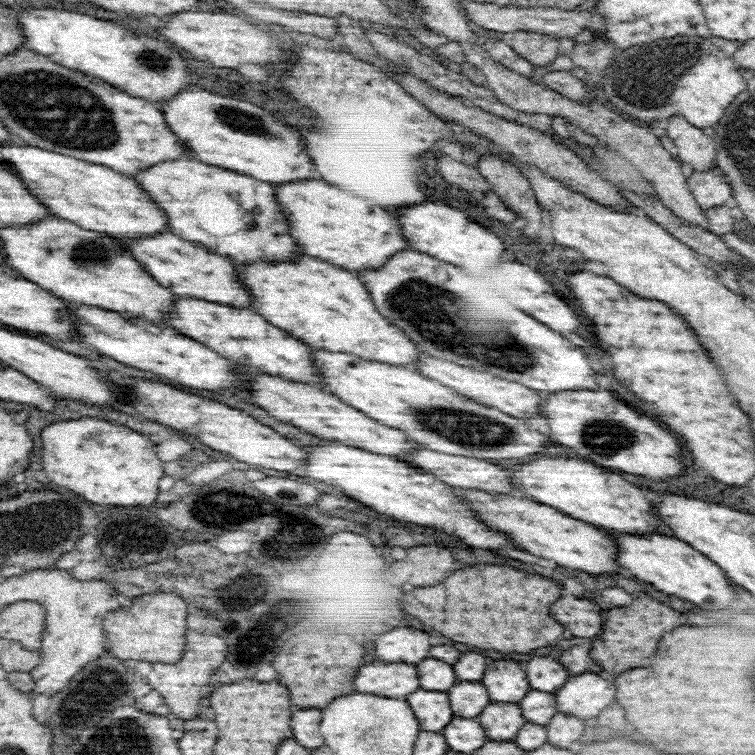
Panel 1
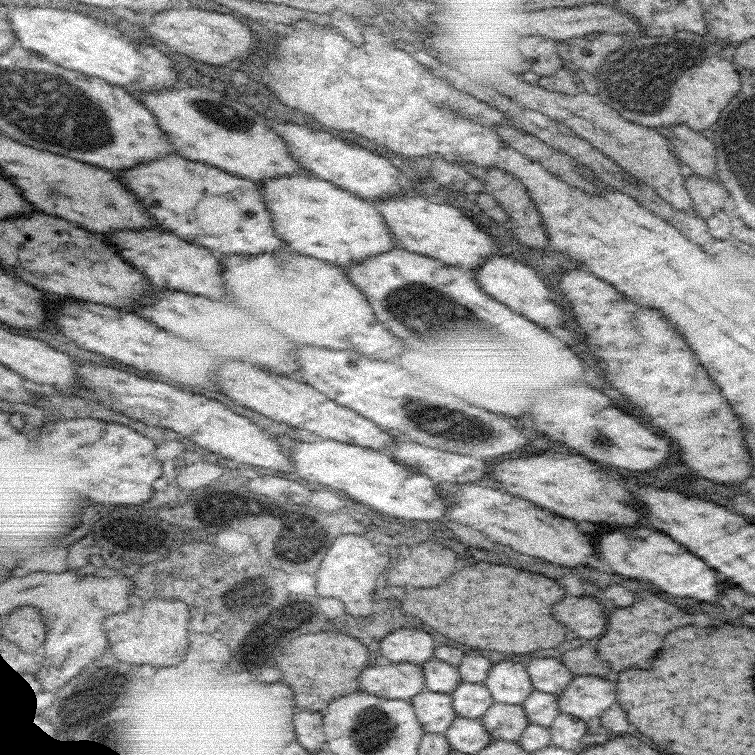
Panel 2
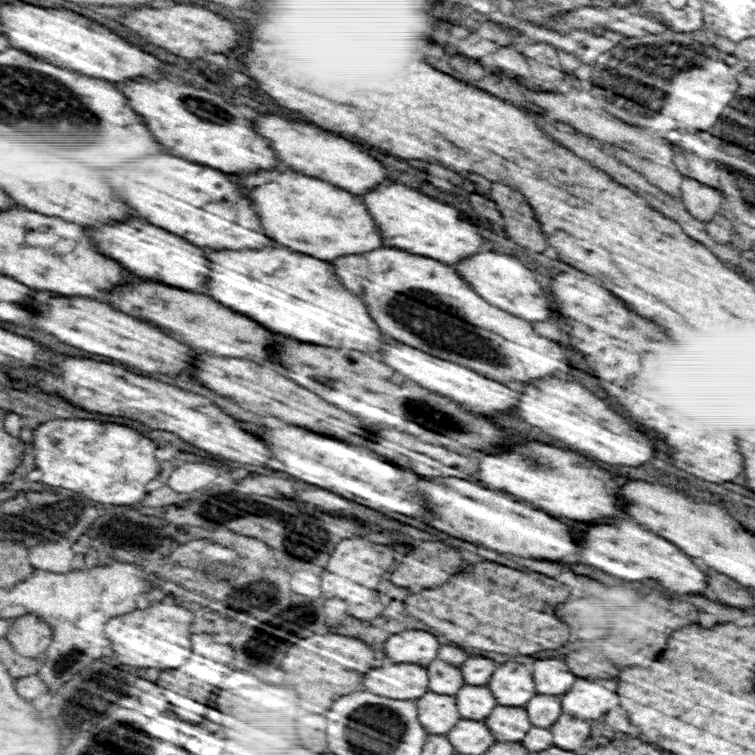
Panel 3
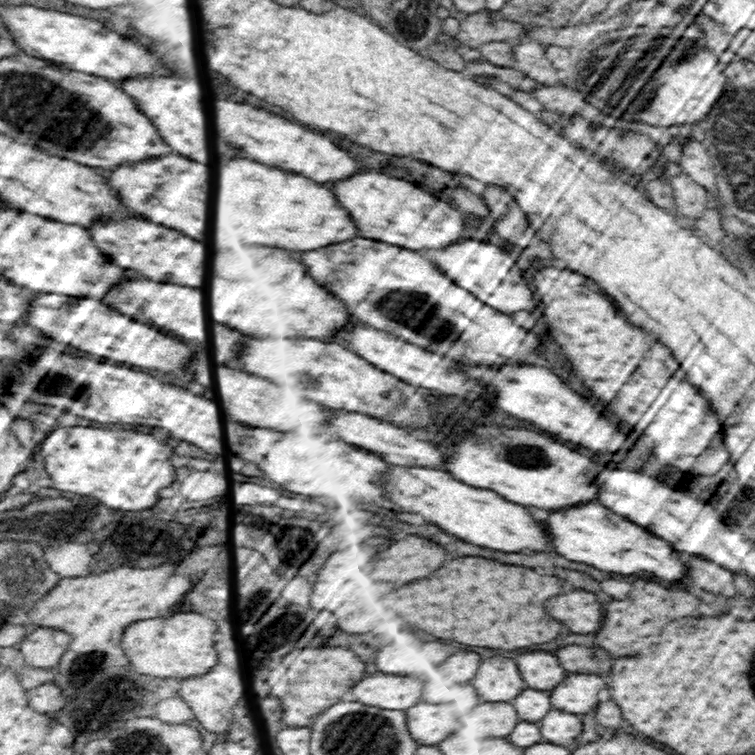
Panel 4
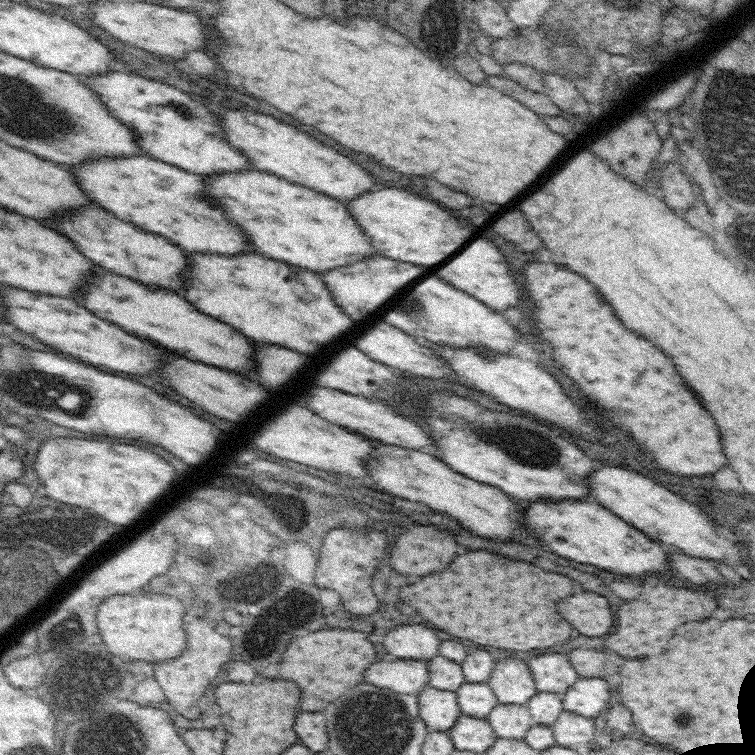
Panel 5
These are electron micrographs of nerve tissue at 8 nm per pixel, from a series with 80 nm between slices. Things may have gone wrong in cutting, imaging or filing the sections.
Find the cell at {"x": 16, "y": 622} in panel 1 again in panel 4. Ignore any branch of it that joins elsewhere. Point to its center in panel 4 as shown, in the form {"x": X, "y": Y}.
{"x": 42, "y": 649}

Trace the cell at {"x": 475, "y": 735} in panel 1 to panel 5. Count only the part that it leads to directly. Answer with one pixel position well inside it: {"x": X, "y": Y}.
{"x": 474, "y": 735}

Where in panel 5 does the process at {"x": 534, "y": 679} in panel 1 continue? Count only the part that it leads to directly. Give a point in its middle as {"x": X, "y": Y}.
{"x": 553, "y": 674}

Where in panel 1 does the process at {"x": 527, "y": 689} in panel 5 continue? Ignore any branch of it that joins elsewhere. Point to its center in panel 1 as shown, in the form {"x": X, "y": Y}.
{"x": 507, "y": 682}

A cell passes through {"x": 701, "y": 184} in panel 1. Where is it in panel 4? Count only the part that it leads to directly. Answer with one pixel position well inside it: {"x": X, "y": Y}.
{"x": 691, "y": 201}

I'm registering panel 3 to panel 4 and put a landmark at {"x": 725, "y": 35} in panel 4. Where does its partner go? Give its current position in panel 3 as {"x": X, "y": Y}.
{"x": 732, "y": 43}

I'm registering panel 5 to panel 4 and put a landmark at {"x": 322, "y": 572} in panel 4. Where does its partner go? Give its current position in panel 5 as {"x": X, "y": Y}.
{"x": 319, "y": 546}

